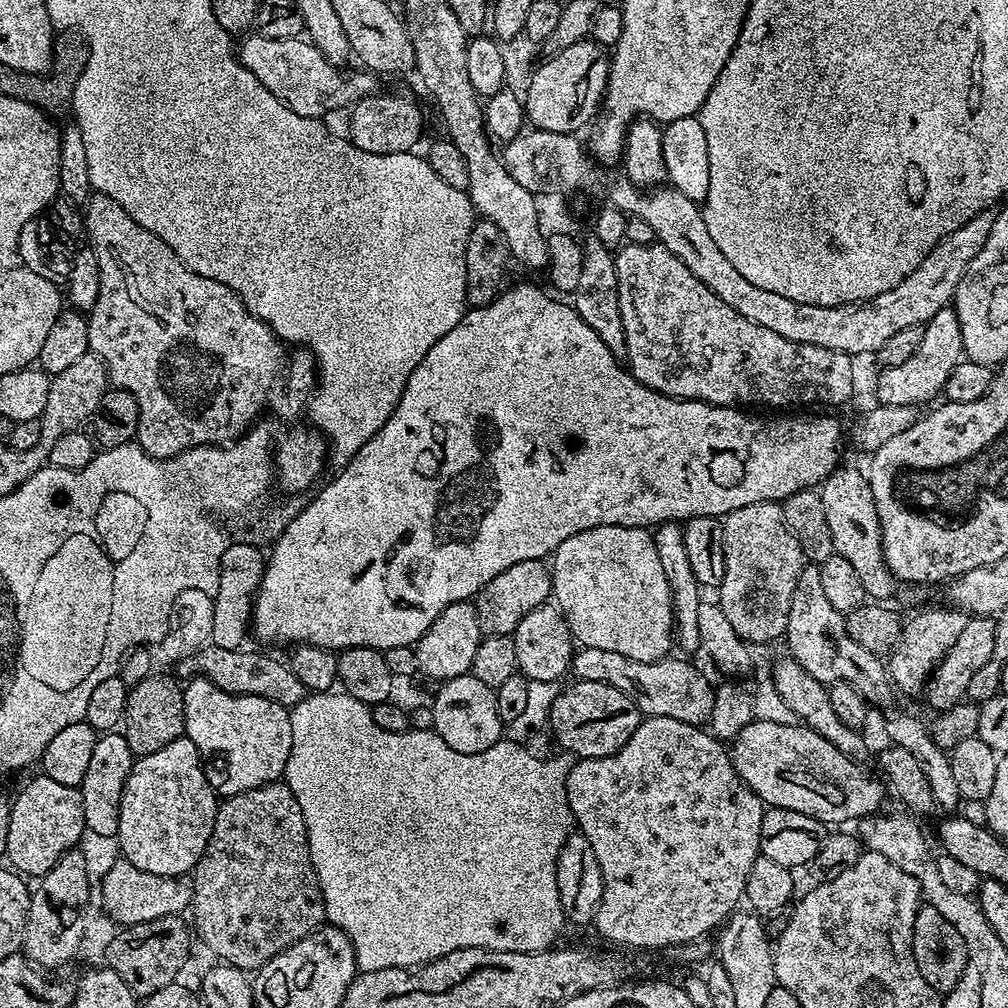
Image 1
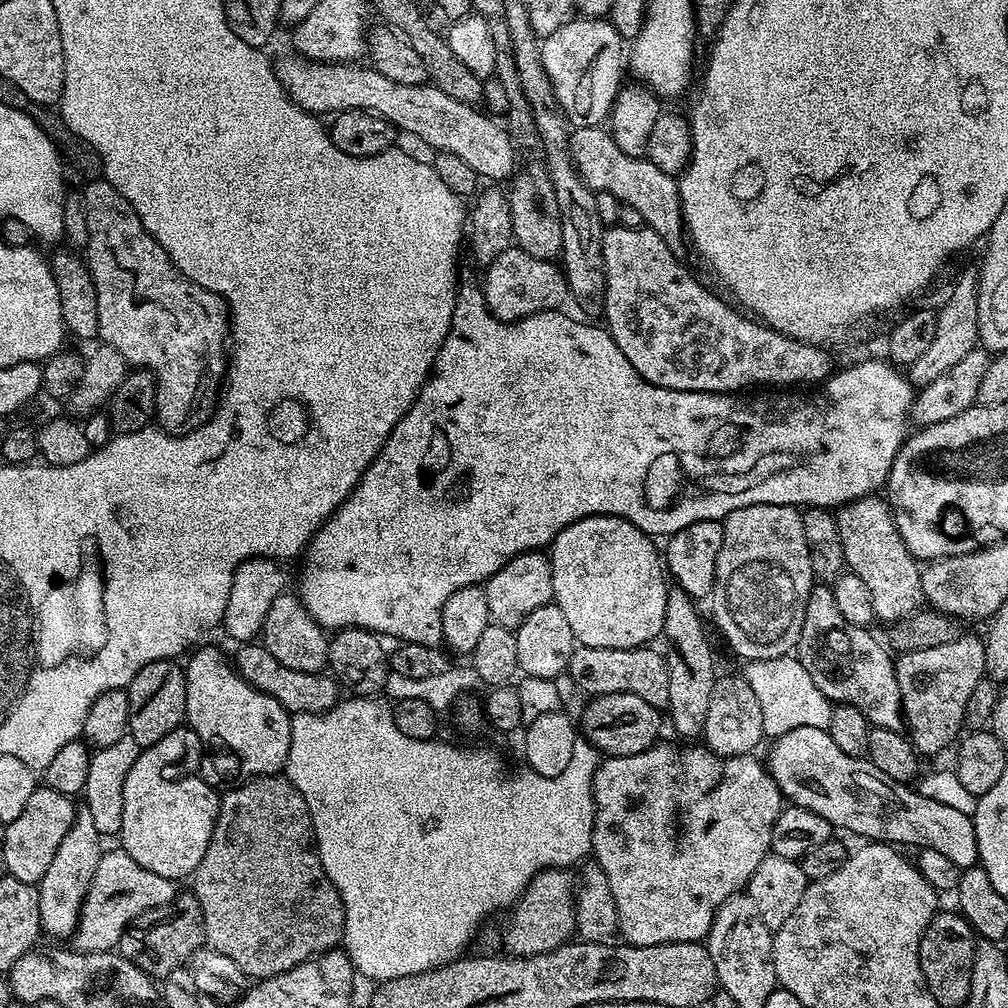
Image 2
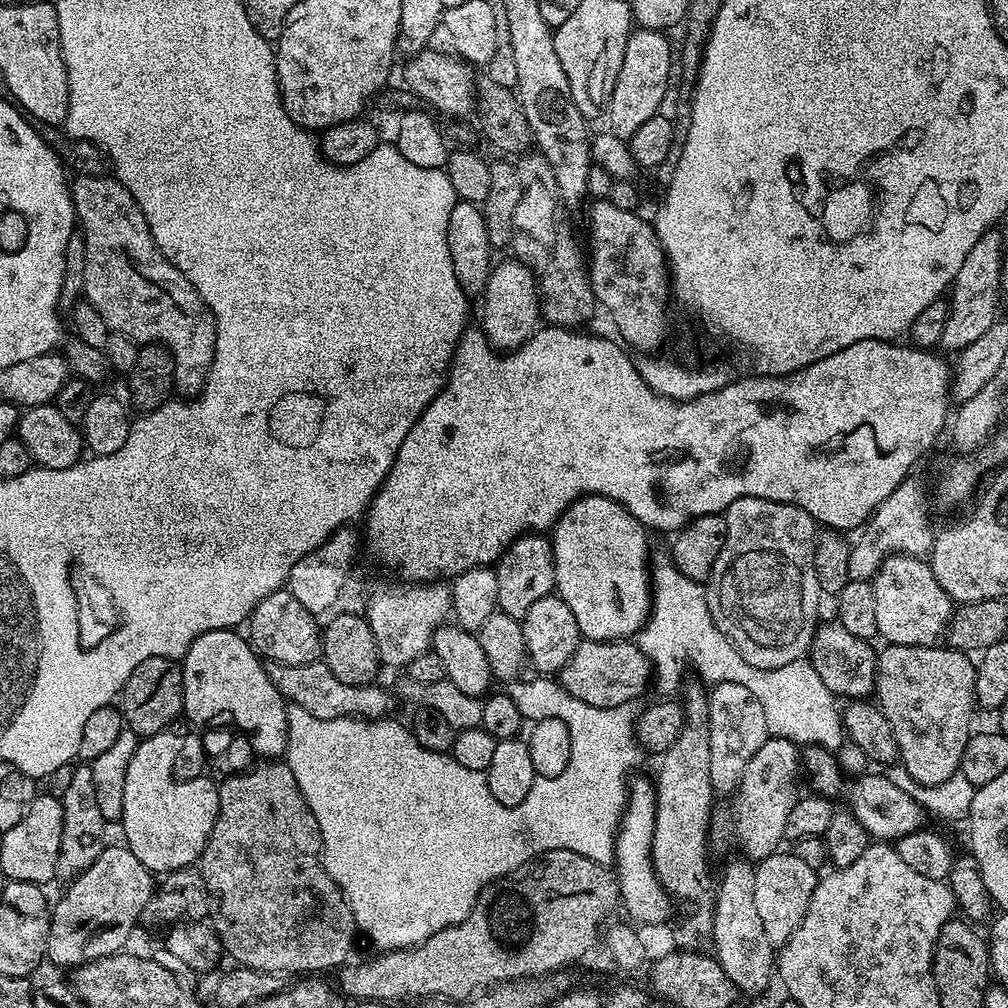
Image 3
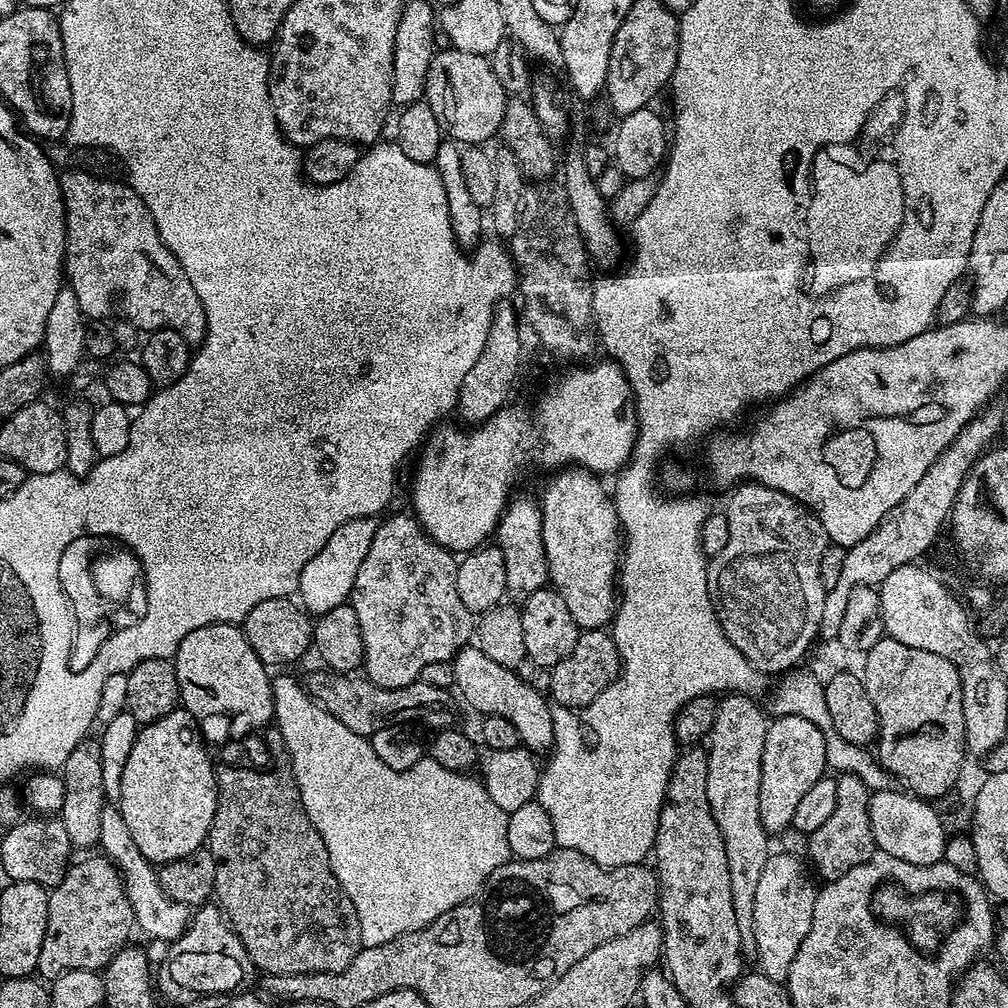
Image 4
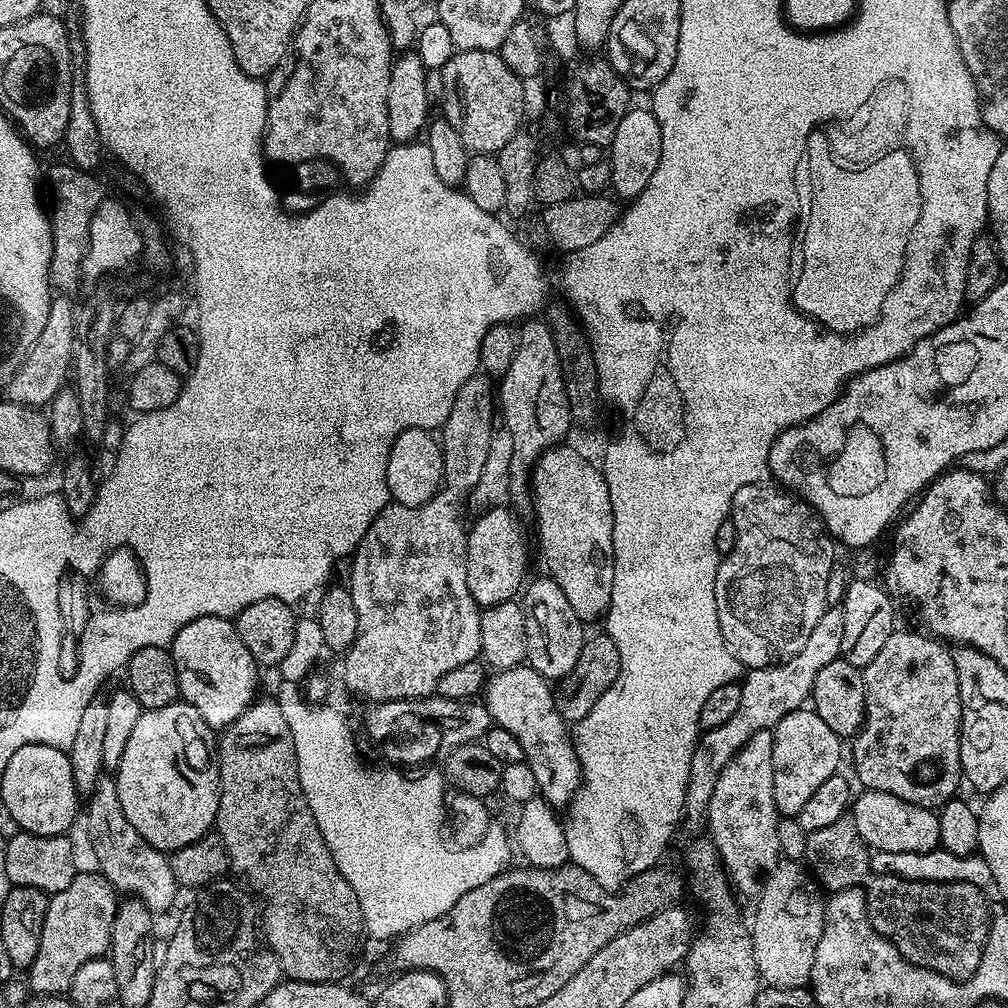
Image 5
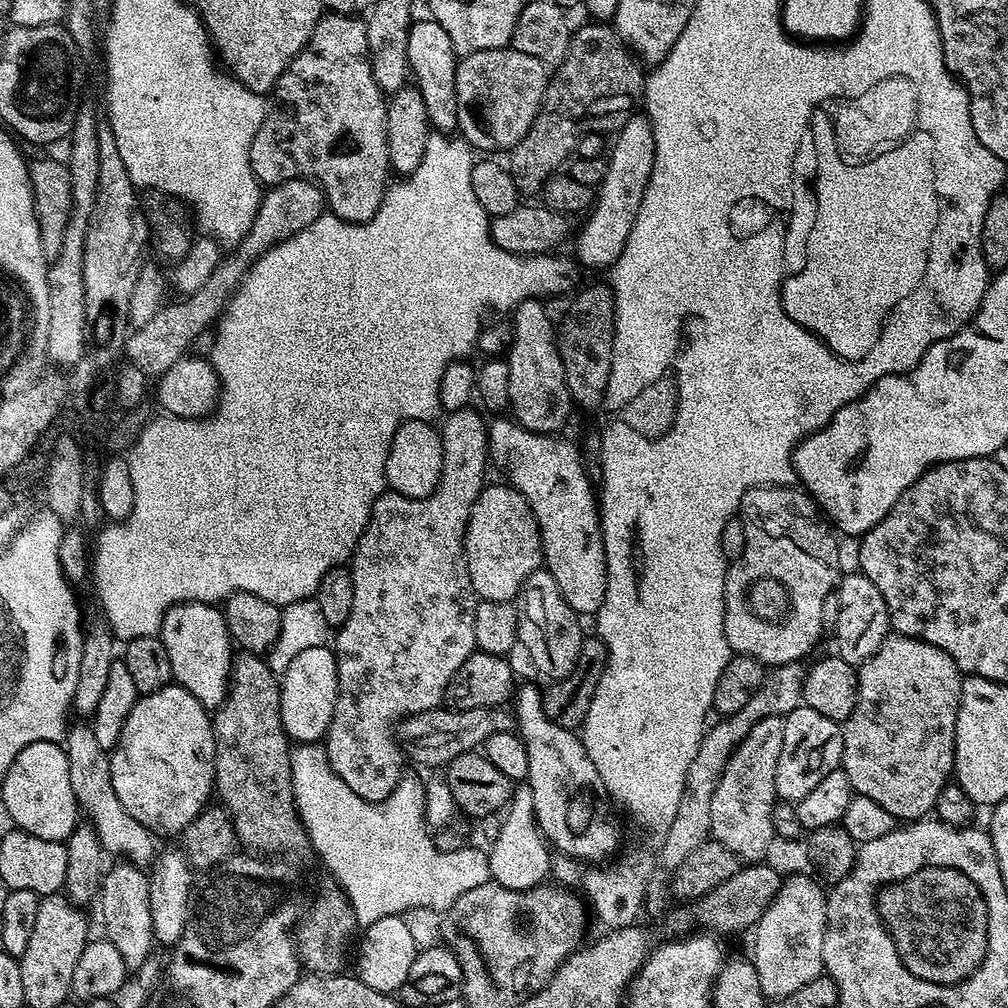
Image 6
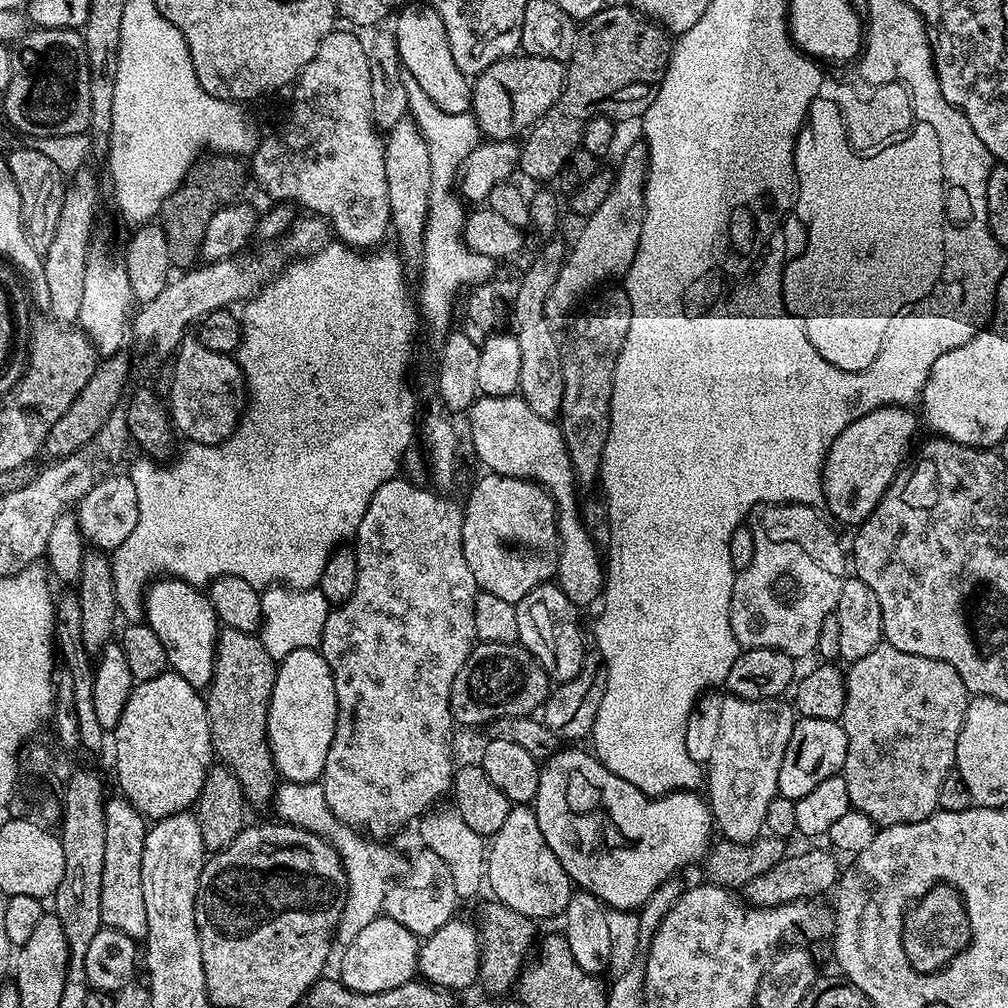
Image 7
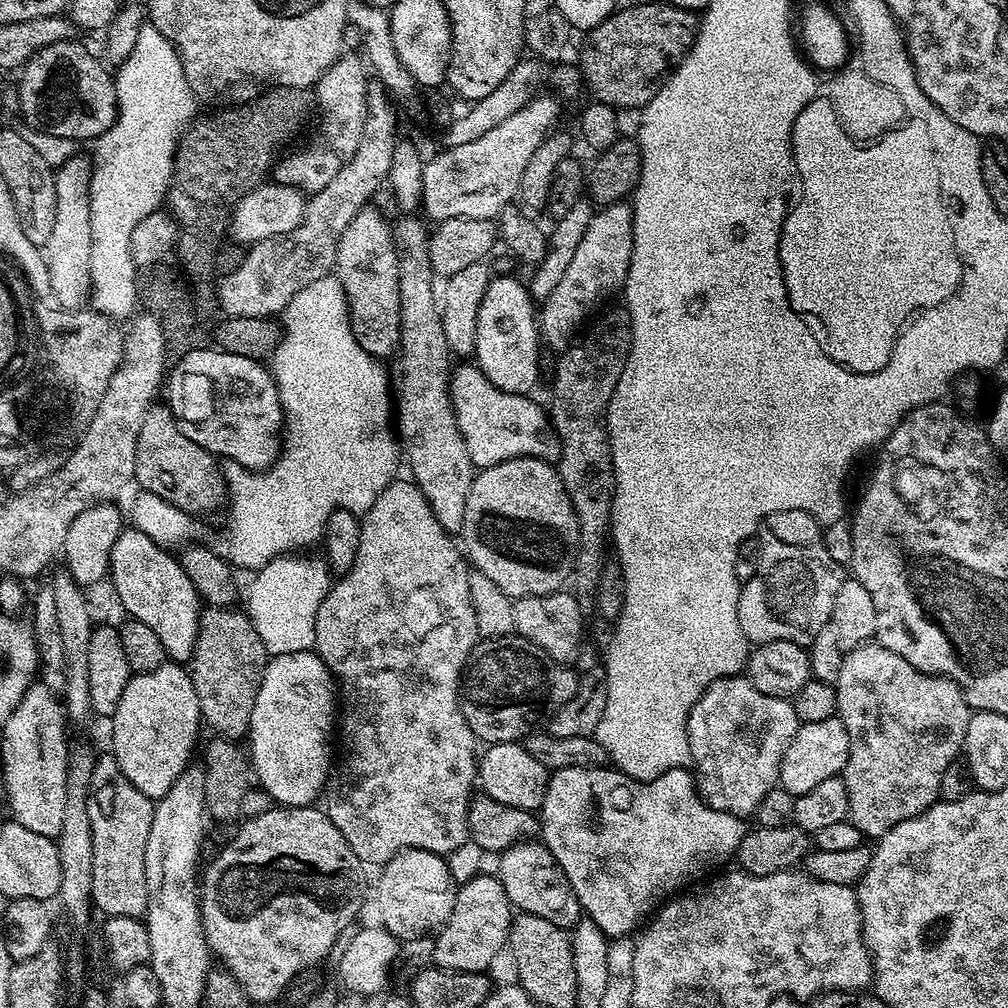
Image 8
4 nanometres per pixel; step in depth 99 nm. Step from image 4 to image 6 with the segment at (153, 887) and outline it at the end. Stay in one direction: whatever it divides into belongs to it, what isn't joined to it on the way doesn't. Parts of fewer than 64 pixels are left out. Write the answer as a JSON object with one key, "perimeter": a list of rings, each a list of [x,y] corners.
{"perimeter":[[[84,722],[73,723],[65,733],[64,749],[69,760],[70,781],[72,790],[85,817],[90,821],[105,853],[116,854],[129,863],[137,866],[149,865],[156,856],[153,833],[140,822],[127,814],[122,802],[114,793],[113,778],[110,774],[109,753],[98,745],[91,725]]]}

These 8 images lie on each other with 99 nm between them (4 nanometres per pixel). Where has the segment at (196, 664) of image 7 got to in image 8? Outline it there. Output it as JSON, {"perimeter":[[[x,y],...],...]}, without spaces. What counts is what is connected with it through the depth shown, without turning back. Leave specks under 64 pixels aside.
{"perimeter":[[[136,527],[124,530],[114,542],[109,554],[108,572],[112,588],[127,615],[138,622],[146,622],[162,641],[165,657],[172,662],[191,661],[194,642],[200,629],[202,601],[194,590],[194,582],[186,578],[179,559],[167,548],[155,544]]]}

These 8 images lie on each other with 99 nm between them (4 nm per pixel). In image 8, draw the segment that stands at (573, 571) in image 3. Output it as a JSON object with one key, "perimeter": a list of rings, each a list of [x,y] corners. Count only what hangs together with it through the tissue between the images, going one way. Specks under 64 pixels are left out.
{"perimeter":[[[472,362],[464,364],[452,373],[452,405],[466,442],[470,458],[477,469],[489,468],[519,456],[535,460],[556,462],[560,459],[560,439],[552,429],[549,413],[544,412],[531,399],[531,395],[504,393],[494,386],[480,368]]]}

